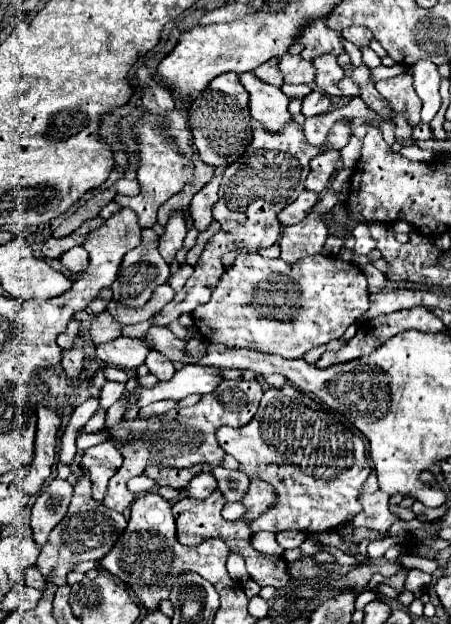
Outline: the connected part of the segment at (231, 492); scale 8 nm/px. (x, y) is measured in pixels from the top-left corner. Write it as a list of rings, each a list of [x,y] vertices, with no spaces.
[[[212,467],[212,475],[216,477],[218,489],[228,503],[234,503],[246,495],[250,479],[242,471],[230,471],[226,467]]]

